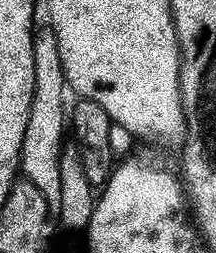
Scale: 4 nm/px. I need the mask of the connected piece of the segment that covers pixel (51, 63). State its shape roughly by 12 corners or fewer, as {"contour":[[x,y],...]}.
{"contour":[[36,26],[33,97],[19,146],[48,219],[61,217],[53,145],[61,84],[53,37]]}

